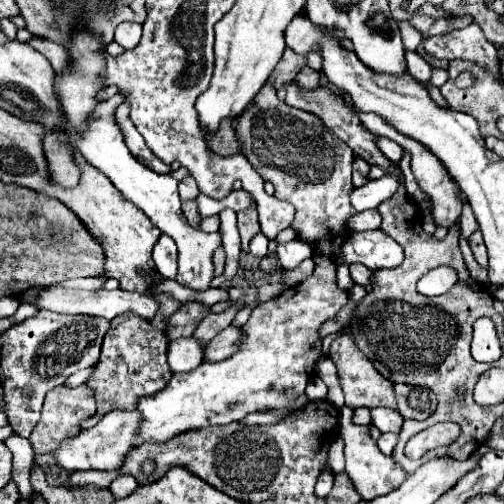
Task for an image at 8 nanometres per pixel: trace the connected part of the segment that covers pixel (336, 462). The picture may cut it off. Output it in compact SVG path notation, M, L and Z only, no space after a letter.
M336 438L336 442L332 442L330 446L330 452L328 452L328 464L330 468L338 474L338 472L344 472L344 452L342 452L342 440Z

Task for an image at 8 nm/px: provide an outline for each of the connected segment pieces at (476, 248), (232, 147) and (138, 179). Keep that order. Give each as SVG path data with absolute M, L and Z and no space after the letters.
M476 230L476 232L470 236L470 248L472 248L472 252L474 252L476 262L478 262L482 268L488 268L488 252L486 252L486 246L484 246L484 242L482 242L480 230Z
M224 122L224 126L220 126L216 134L206 134L206 140L208 146L220 156L232 156L240 152L240 142L236 140L232 122Z
M122 94L112 96L106 102L100 102L94 112L90 114L90 118L86 120L88 124L78 130L78 128L70 128L66 130L72 136L74 146L78 148L78 152L94 166L98 168L102 174L106 174L110 178L110 182L130 200L134 202L150 220L154 226L158 226L164 234L168 234L170 238L174 238L176 246L178 246L178 276L176 280L182 286L188 286L192 290L208 290L212 278L214 278L214 266L212 266L212 252L222 246L222 236L216 234L206 234L202 230L194 230L180 208L180 198L178 198L178 180L174 180L172 176L164 176L164 174L156 174L154 170L146 168L144 164L140 164L128 150L128 146L124 144L122 132L118 128L118 122L114 118L116 108L124 102Z

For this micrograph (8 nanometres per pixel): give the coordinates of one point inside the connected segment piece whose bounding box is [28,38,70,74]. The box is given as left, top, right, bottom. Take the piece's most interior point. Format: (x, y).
(57, 55)

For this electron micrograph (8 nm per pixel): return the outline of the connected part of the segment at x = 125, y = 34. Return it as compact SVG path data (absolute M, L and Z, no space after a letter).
M124 22L124 24L118 24L116 28L116 34L114 34L114 40L122 46L122 48L134 48L138 42L140 42L140 34L142 34L142 26L140 24L130 24L130 22Z

